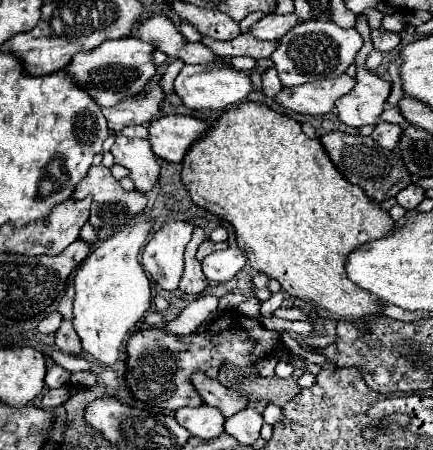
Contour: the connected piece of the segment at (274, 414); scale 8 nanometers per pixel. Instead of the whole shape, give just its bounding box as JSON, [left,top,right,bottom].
[264,404,284,426]

